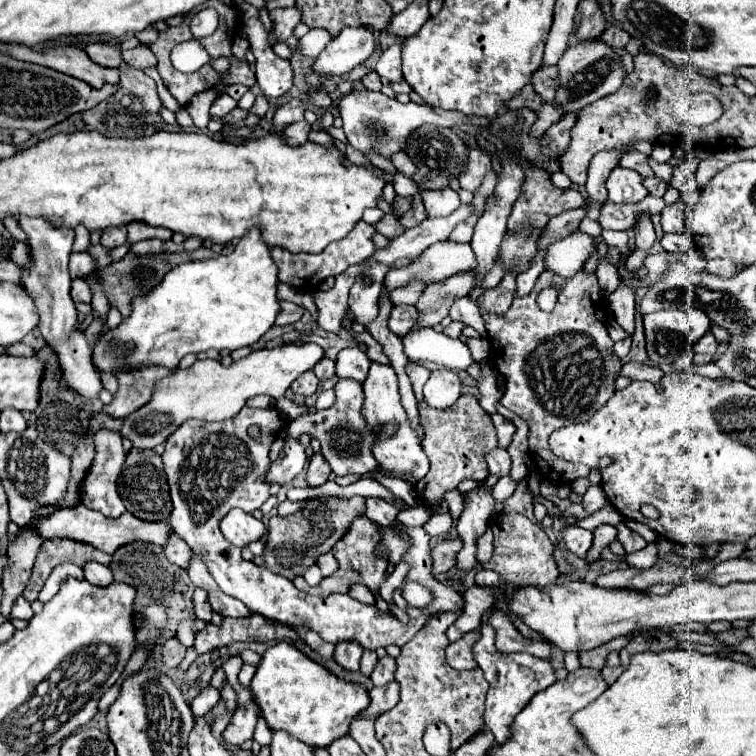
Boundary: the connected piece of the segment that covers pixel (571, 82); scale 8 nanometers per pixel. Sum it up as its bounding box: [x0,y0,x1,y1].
[555,39,627,113]

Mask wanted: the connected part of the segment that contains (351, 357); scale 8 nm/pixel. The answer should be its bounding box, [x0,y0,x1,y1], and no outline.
[337,347,371,383]

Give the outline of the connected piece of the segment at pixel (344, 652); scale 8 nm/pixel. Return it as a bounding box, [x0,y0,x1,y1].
[335,641,363,673]

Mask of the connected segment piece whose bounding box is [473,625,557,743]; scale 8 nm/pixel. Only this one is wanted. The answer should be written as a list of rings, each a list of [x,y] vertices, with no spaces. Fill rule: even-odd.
[[[483,625],[481,627],[481,639],[475,643],[473,647],[475,653],[475,661],[477,665],[483,669],[485,679],[489,683],[489,693],[487,693],[487,701],[485,701],[485,723],[487,727],[493,731],[497,743],[503,743],[503,739],[509,737],[509,727],[515,719],[515,715],[529,703],[529,699],[547,689],[549,685],[553,685],[557,681],[555,677],[555,669],[549,661],[537,659],[533,655],[521,653],[521,655],[509,655],[509,653],[501,653],[495,647],[495,629],[491,625]]]

